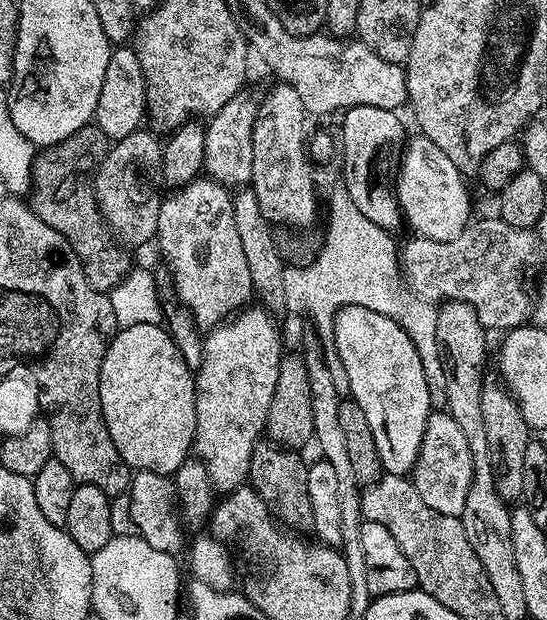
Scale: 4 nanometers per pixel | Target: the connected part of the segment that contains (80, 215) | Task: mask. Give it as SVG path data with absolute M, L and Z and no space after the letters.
M88 125L77 129L73 137L65 137L65 141L54 143L51 147L42 148L36 154L35 163L31 165L31 189L29 204L33 213L45 221L52 229L57 229L65 241L77 253L81 261L81 269L85 273L85 281L94 291L110 293L115 284L123 276L133 270L133 263L111 234L103 214L93 194L93 187L83 178L98 171L99 163L113 146L112 140L101 133L101 129Z

